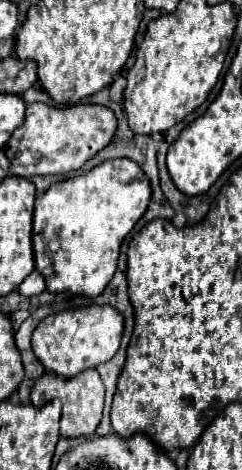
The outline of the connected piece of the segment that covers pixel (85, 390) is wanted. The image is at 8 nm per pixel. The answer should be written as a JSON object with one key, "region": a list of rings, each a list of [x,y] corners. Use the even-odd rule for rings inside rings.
{"region":[[[87,368],[81,374],[73,378],[63,378],[53,372],[45,372],[31,390],[31,402],[39,408],[47,404],[49,400],[59,398],[63,402],[63,416],[61,416],[61,434],[75,438],[75,436],[89,436],[95,432],[95,428],[101,422],[103,412],[103,398],[105,398],[105,386],[99,378],[99,372],[95,368]]]}

